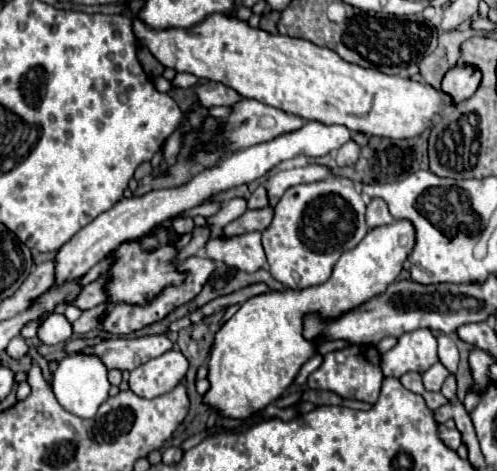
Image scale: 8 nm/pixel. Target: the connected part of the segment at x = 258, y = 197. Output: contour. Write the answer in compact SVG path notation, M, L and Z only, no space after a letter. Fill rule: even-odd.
M259 186L259 188L251 194L251 198L247 200L247 206L249 206L249 210L257 210L257 208L265 208L265 206L269 206L267 190L265 190L263 186Z

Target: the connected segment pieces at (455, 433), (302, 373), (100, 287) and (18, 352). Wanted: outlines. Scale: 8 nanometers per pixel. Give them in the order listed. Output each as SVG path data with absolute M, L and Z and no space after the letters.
M441 426L441 428L439 428L439 434L441 434L443 442L445 442L449 448L457 448L457 446L460 445L460 432L456 428L449 429Z
M317 354L317 356L313 356L313 358L309 358L303 366L301 366L301 370L299 370L299 374L297 374L297 378L293 380L293 384L297 384L297 386L303 386L305 384L305 380L307 380L307 376L313 372L313 370L317 370L319 366L321 366L321 356Z
M99 276L95 282L87 284L81 294L77 296L77 300L73 302L75 306L79 306L81 310L87 310L87 308L93 308L97 304L103 304L109 300L109 294L105 292L105 284L109 282L109 276Z
M15 336L15 338L9 342L9 346L7 346L7 354L9 354L11 358L21 358L21 356L27 354L27 350L29 350L29 346L27 346L27 342L25 342L21 336Z

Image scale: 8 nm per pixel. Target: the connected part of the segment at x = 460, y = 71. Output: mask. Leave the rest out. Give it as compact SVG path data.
M457 64L445 74L441 90L449 94L457 104L461 100L471 98L479 88L479 84L481 84L481 72L477 68L473 68L471 64Z

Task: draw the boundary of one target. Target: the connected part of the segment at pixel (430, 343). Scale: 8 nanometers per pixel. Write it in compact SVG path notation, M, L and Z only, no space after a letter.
M419 328L399 338L395 348L383 354L381 366L385 376L401 378L405 372L425 372L429 366L439 362L437 340L431 330Z

